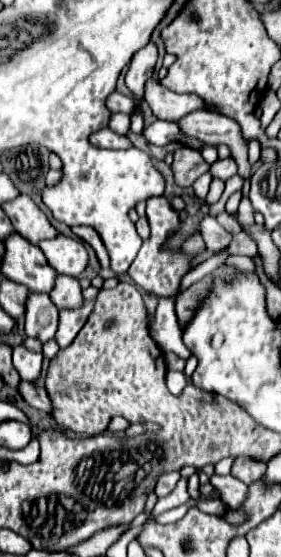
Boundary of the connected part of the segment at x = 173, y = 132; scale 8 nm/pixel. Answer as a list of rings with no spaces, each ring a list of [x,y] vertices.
[[[156,120],[148,128],[142,130],[142,136],[154,144],[154,146],[166,146],[170,142],[176,142],[180,136],[184,136],[178,128],[178,124],[168,122],[168,120]]]

